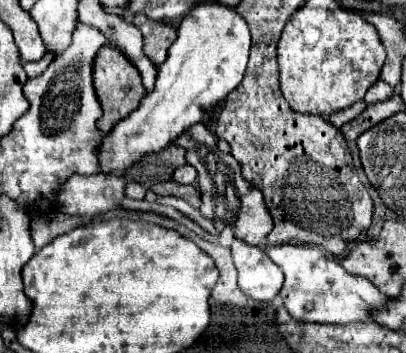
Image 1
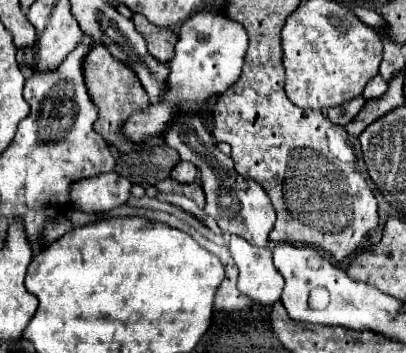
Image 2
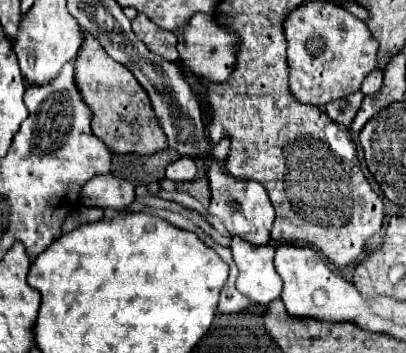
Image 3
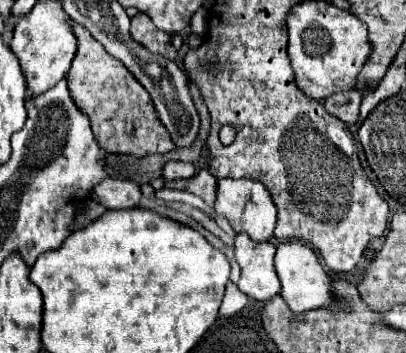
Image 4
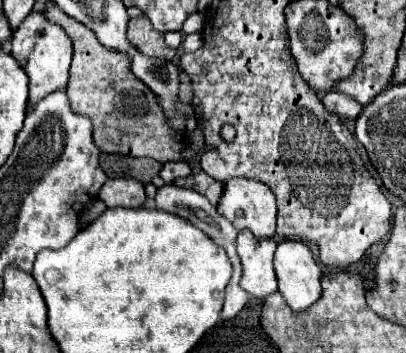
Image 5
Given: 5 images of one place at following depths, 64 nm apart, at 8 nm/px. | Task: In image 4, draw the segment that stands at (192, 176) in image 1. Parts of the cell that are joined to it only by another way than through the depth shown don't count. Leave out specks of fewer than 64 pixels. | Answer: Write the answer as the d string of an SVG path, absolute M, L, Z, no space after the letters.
M172 160L164 166L164 172L162 172L162 178L164 180L174 180L174 178L188 178L188 176L194 176L194 166L190 162L178 162L178 160Z

